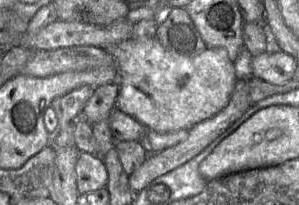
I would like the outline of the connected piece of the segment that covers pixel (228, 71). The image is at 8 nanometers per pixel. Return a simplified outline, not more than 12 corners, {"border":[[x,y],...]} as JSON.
{"border":[[157,37],[113,45],[115,108],[148,130],[190,130],[237,83],[224,48],[194,57]]}

